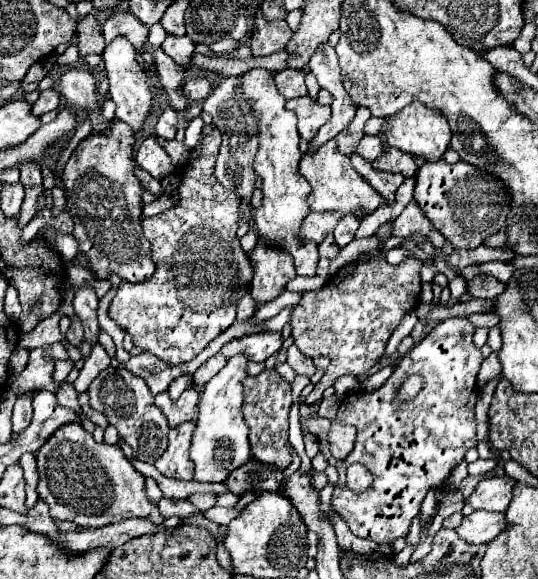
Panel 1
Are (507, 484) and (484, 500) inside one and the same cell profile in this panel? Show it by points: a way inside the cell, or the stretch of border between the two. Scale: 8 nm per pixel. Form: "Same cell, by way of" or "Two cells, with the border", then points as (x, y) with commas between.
Same cell, by way of (496, 489)

